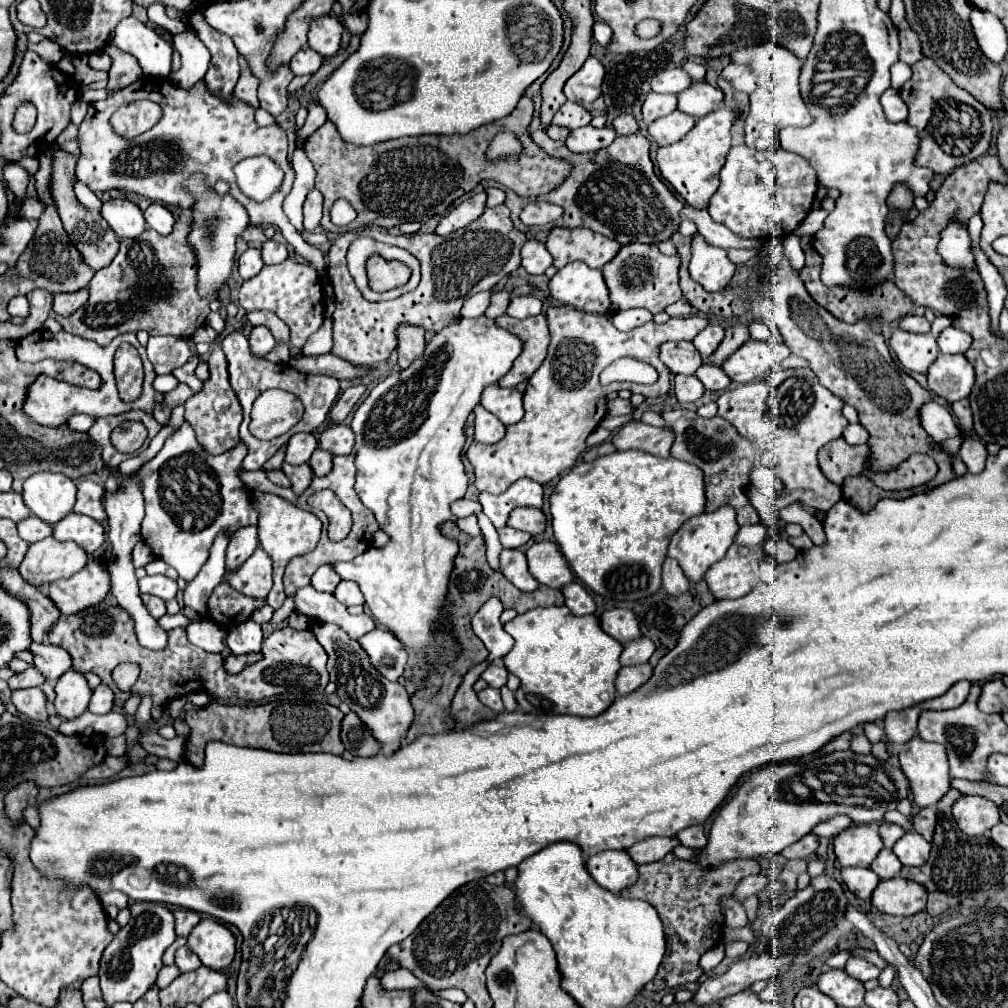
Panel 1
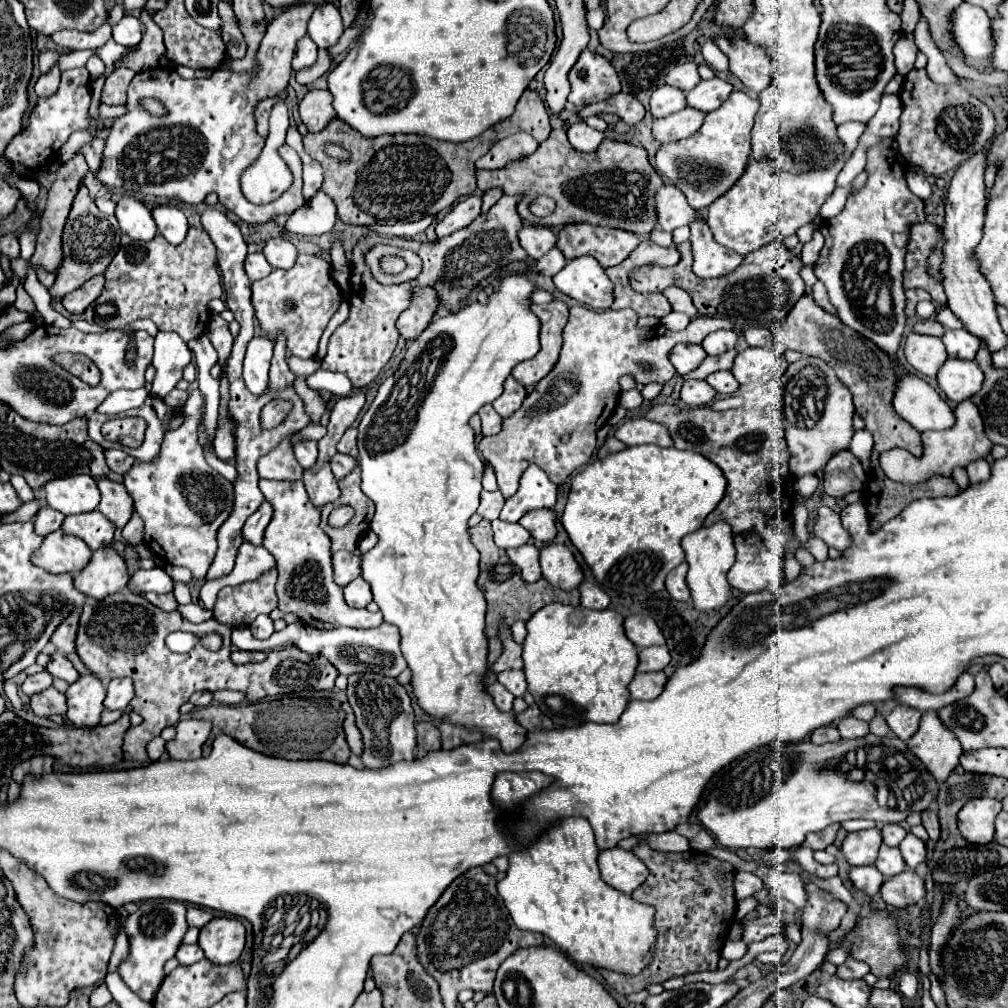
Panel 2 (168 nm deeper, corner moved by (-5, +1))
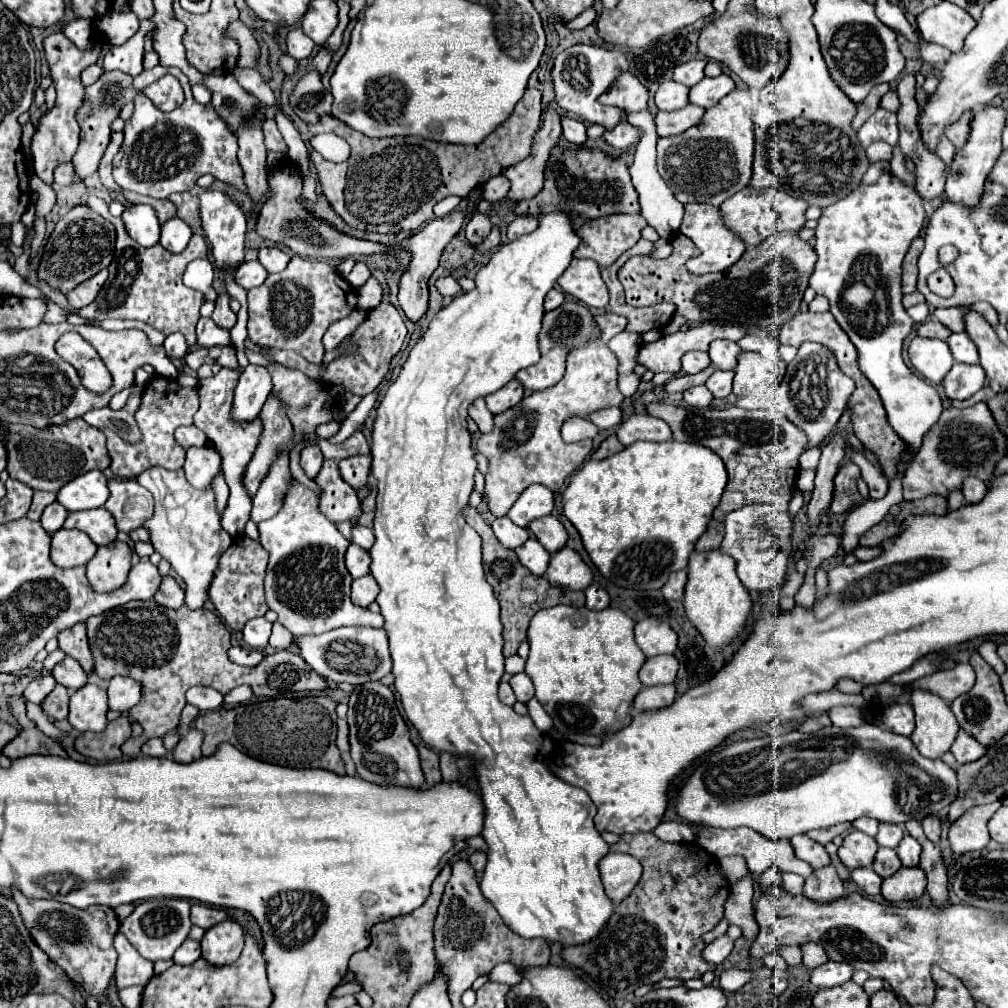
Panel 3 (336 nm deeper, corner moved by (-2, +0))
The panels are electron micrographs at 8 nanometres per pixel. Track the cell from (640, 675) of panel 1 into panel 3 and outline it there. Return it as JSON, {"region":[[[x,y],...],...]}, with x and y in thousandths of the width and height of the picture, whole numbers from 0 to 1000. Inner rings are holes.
{"region":[[[651,680],[651,682],[639,682],[631,693],[629,703],[639,705],[653,705],[659,701],[665,701],[671,693],[671,682],[669,680]]]}

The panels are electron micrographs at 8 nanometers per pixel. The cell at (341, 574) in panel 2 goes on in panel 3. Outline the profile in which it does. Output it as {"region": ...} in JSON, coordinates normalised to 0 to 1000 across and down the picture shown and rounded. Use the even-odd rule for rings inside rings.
{"region":[[[351,539],[345,543],[345,547],[343,547],[343,563],[345,563],[345,566],[347,566],[347,570],[351,574],[365,570],[367,568],[367,559],[369,559],[369,555],[367,555],[367,549],[363,545],[359,545],[359,543],[351,541]]]}

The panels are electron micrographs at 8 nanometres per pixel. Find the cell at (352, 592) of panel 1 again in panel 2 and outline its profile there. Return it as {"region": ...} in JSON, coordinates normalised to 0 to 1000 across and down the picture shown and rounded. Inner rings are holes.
{"region":[[[352,573],[350,577],[346,577],[342,583],[340,583],[340,589],[342,589],[342,597],[350,603],[362,603],[370,591],[368,591],[368,583],[362,579],[362,575],[358,573]]]}

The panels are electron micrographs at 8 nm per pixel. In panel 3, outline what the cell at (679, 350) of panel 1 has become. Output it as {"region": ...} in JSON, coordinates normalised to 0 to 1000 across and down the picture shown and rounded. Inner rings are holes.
{"region":[[[694,348],[681,350],[681,354],[677,354],[677,368],[679,368],[679,370],[694,370],[694,368],[698,368],[704,360],[706,360],[706,358],[704,358],[702,350],[694,350]]]}

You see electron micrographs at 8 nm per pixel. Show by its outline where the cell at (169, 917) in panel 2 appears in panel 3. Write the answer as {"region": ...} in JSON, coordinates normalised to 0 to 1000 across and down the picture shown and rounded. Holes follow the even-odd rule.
{"region":[[[147,892],[135,898],[135,902],[119,916],[119,926],[135,939],[135,943],[149,953],[171,951],[173,943],[183,936],[187,924],[190,920],[188,914],[188,894],[185,892]]]}

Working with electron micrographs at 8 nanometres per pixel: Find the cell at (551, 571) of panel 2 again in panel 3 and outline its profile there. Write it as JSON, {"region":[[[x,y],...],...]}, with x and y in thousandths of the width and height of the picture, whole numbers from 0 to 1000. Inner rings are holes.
{"region":[[[560,543],[548,551],[542,566],[542,574],[548,580],[575,586],[587,578],[587,566],[569,545]]]}

